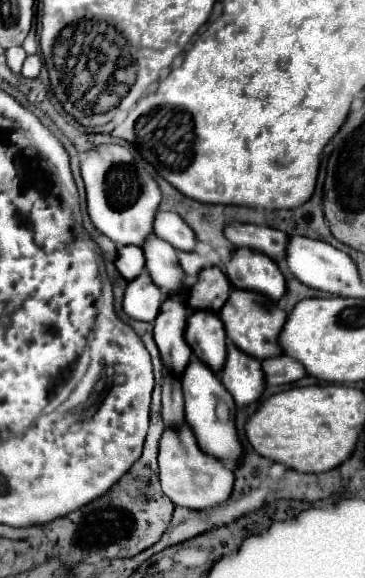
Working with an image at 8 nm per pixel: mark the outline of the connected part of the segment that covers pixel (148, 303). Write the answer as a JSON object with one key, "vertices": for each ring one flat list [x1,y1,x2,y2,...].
{"vertices":[[143,271,139,277,135,277,127,289,125,289,125,299,123,299,123,311,137,321,155,321,161,303,165,301,163,293,155,287,151,281,149,273]]}

